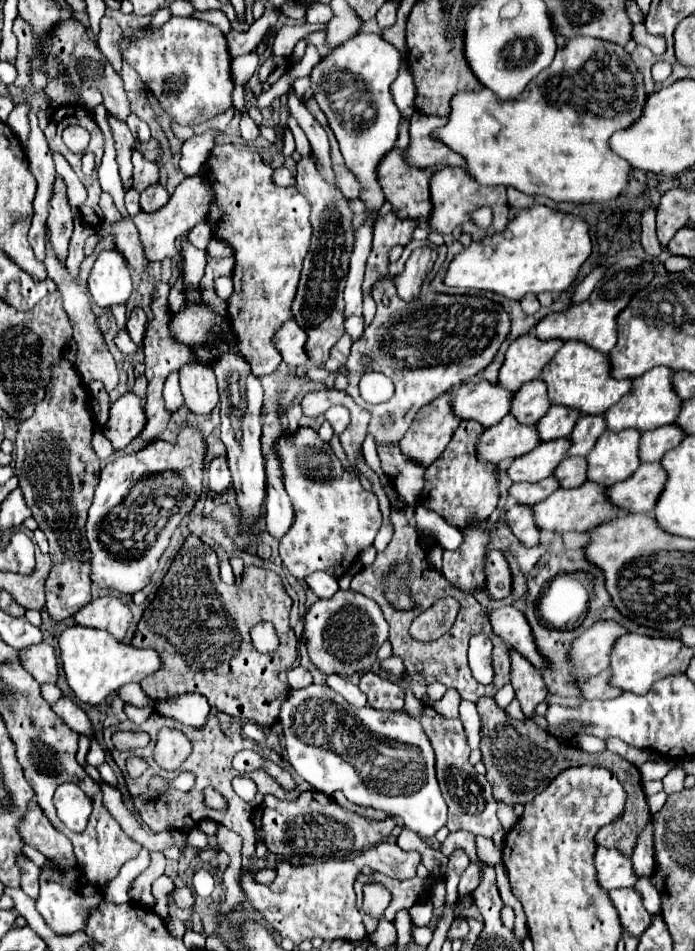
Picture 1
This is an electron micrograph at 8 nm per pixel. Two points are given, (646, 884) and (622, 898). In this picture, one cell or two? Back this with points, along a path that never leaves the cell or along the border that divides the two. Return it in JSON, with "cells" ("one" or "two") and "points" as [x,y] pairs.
{"cells":"two","points":[[635,887],[640,892],[640,895],[642,895],[643,897],[643,904],[646,908],[646,911],[648,911],[648,913],[651,913],[653,916]]}

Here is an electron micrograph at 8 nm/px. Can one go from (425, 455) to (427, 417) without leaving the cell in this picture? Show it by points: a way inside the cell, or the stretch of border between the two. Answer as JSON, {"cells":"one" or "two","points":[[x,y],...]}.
{"cells":"one","points":[[420,436]]}

